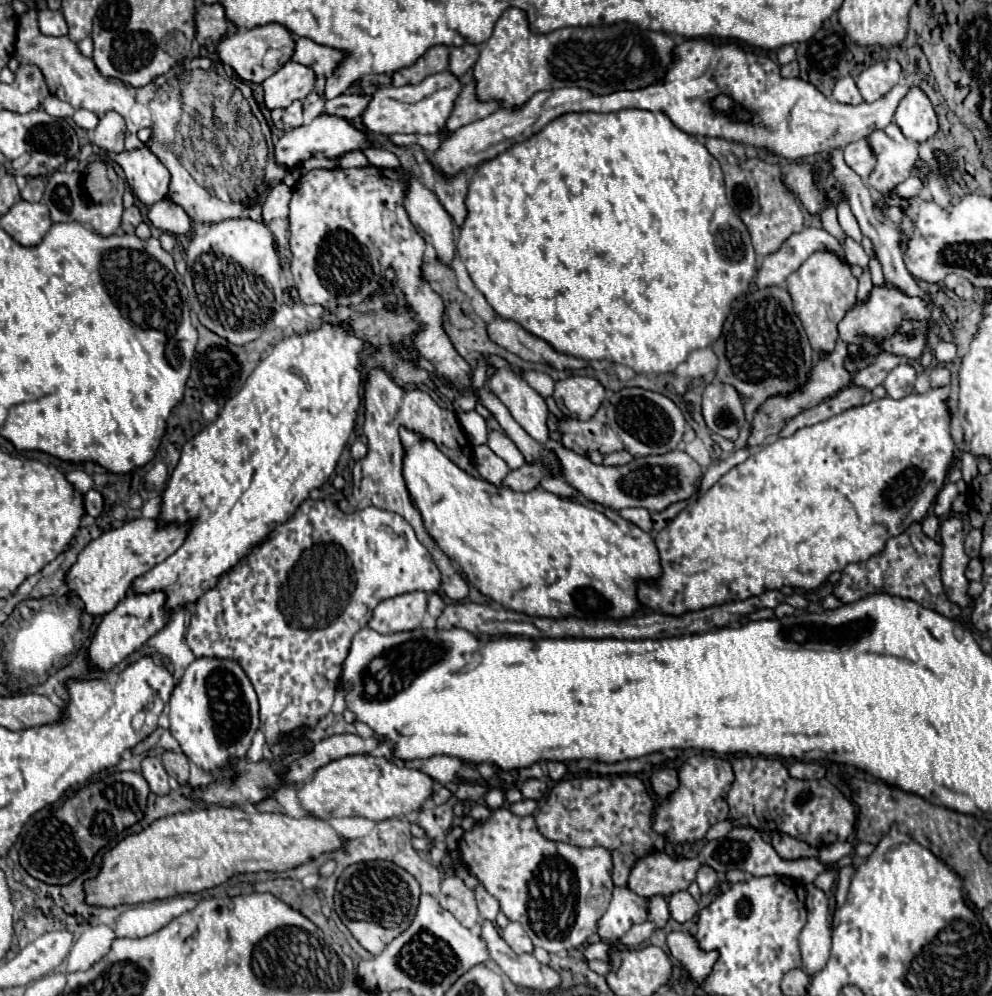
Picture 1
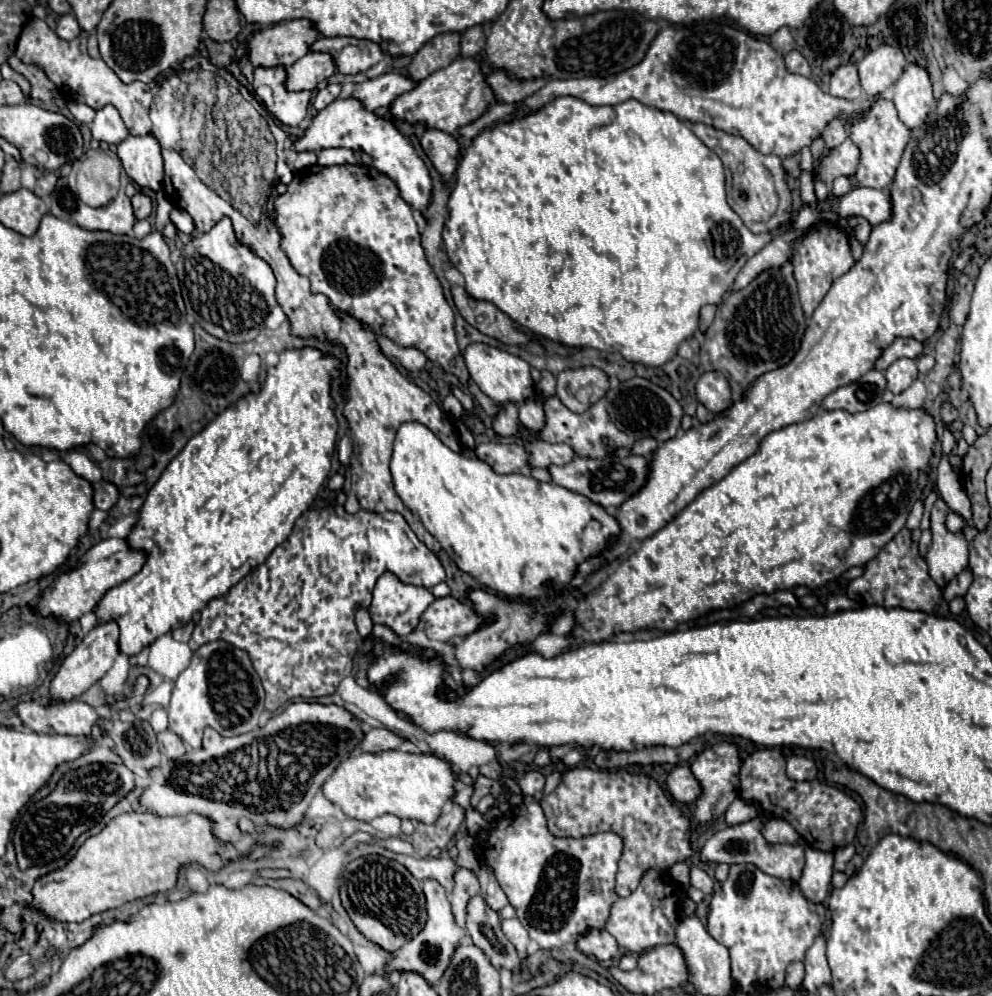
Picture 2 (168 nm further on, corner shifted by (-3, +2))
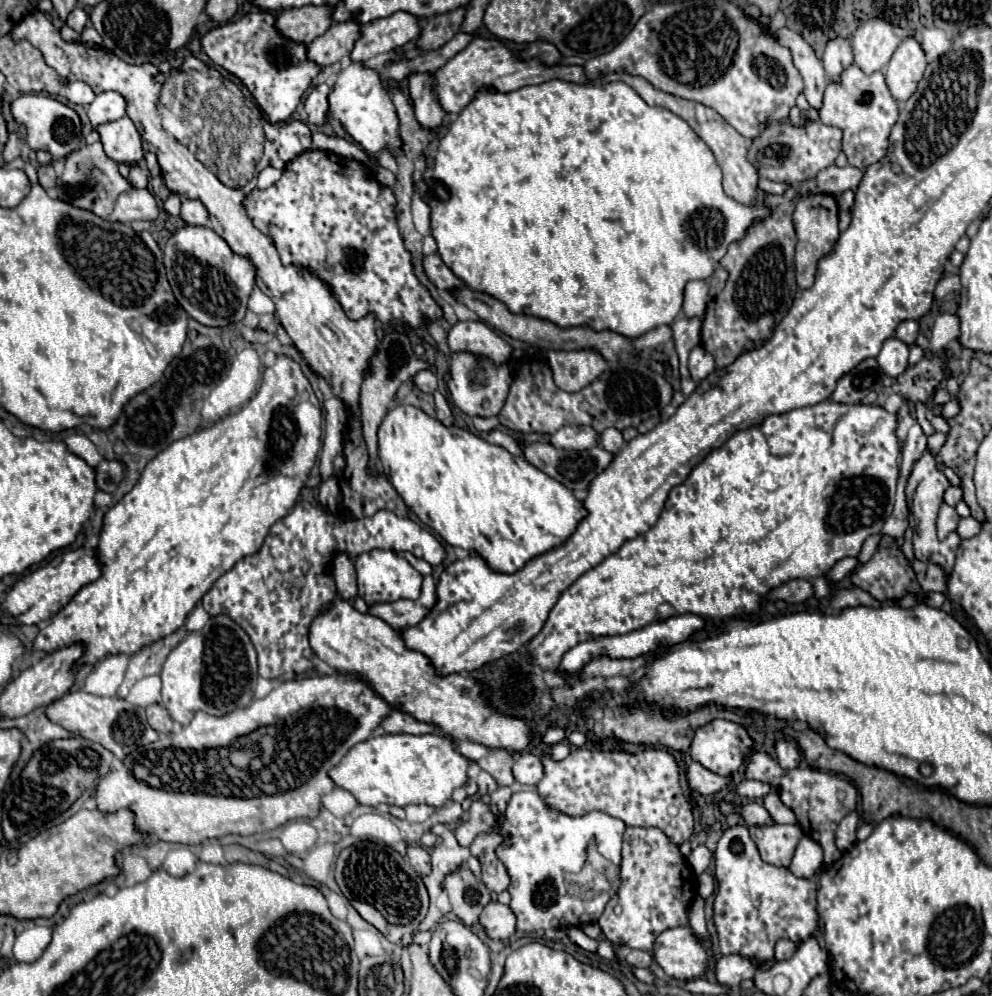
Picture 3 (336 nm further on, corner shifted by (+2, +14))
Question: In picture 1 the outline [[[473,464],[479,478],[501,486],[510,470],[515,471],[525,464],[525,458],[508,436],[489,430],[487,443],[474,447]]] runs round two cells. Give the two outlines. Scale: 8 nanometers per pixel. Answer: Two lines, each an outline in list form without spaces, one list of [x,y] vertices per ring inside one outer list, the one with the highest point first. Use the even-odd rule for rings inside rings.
[[[489,430],[487,435],[488,447],[498,455],[501,459],[506,461],[506,464],[510,470],[515,471],[515,468],[520,468],[522,464],[525,464],[525,458],[516,445],[505,434]]]
[[[486,444],[474,447],[473,464],[476,475],[495,486],[501,486],[502,480],[510,472],[506,461],[498,457]]]

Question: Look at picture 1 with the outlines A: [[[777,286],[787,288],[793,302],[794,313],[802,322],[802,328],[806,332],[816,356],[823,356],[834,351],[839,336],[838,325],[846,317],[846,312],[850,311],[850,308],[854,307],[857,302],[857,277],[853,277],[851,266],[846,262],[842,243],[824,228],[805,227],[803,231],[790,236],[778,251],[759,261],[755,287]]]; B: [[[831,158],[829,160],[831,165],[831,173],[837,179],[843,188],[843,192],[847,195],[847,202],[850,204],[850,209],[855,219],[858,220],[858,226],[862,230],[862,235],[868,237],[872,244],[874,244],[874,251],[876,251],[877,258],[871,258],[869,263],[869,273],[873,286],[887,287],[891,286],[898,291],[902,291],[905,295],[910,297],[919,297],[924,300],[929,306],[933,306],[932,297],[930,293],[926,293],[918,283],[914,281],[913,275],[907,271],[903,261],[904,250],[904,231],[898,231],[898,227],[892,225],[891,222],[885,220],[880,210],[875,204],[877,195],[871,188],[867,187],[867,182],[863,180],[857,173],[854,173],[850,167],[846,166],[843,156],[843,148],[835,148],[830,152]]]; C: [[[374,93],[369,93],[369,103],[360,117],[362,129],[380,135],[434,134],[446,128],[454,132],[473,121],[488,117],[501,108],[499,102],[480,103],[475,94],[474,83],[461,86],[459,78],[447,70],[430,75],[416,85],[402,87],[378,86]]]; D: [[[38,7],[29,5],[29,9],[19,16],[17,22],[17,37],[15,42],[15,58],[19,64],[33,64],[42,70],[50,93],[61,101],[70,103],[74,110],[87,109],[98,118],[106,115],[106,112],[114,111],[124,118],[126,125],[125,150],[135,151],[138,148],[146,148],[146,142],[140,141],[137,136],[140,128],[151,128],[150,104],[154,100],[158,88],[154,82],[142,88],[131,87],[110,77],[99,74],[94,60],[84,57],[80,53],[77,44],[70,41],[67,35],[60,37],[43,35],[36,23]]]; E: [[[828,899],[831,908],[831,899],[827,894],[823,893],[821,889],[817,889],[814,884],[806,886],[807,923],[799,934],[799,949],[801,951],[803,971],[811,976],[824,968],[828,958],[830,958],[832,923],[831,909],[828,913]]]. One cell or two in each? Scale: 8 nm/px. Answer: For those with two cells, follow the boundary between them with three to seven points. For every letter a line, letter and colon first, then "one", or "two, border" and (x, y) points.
A: two, border (845, 262), (833, 252), (817, 250), (785, 279), (784, 286)
B: two, border (877, 257), (882, 271), (887, 285)
C: two, border (461, 86), (453, 102), (453, 107), (445, 120), (445, 126)
D: one
E: one

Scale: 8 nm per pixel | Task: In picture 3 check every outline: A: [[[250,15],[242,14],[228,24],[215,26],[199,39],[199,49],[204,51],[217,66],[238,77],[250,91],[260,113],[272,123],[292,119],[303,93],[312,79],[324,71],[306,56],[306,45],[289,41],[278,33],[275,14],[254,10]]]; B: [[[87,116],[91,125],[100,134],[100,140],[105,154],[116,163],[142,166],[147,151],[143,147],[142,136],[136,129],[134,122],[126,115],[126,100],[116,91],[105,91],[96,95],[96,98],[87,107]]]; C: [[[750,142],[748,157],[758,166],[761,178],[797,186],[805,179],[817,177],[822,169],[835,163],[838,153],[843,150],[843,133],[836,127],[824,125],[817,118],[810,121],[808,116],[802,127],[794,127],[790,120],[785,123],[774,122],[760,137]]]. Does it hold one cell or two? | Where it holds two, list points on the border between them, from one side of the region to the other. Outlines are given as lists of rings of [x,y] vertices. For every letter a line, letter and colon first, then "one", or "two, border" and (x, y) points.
A: one
B: two, border (125, 116), (99, 124), (94, 128)
C: one

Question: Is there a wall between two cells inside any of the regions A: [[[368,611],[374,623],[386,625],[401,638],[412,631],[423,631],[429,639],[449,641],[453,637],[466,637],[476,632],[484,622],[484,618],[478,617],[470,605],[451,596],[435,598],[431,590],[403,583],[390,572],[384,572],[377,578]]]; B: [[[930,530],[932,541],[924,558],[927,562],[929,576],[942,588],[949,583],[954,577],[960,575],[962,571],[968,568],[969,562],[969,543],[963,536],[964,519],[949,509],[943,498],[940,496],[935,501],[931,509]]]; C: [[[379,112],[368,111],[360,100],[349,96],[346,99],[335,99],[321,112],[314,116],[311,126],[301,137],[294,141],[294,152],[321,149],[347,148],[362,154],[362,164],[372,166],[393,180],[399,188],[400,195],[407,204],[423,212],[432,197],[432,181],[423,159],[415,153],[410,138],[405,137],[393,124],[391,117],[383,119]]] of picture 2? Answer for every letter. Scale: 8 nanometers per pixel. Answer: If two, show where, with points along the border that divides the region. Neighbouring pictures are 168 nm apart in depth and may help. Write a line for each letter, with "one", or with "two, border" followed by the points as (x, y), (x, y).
A: two, border (436, 598), (420, 615), (414, 630)
B: two, border (950, 510), (945, 515), (944, 525), (953, 532), (959, 531), (961, 533)
C: one

